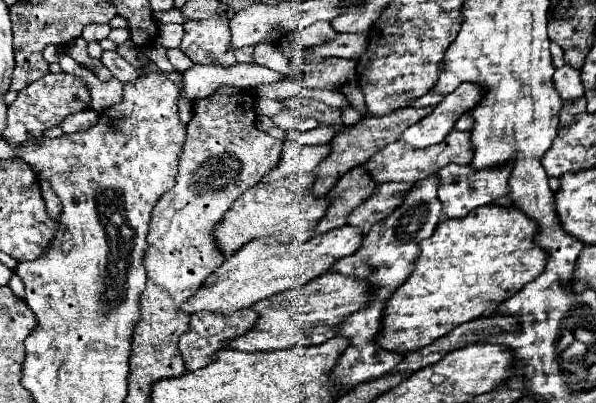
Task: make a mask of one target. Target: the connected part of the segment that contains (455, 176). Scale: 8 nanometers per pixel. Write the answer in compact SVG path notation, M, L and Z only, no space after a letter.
M456 163L442 167L442 171L438 171L438 179L442 179L442 187L438 187L442 213L450 219L466 217L472 209L498 201L500 197L510 193L510 187L506 187L508 177L510 177L510 171L498 171L498 167L490 171L474 171L474 167L470 165L456 165Z

